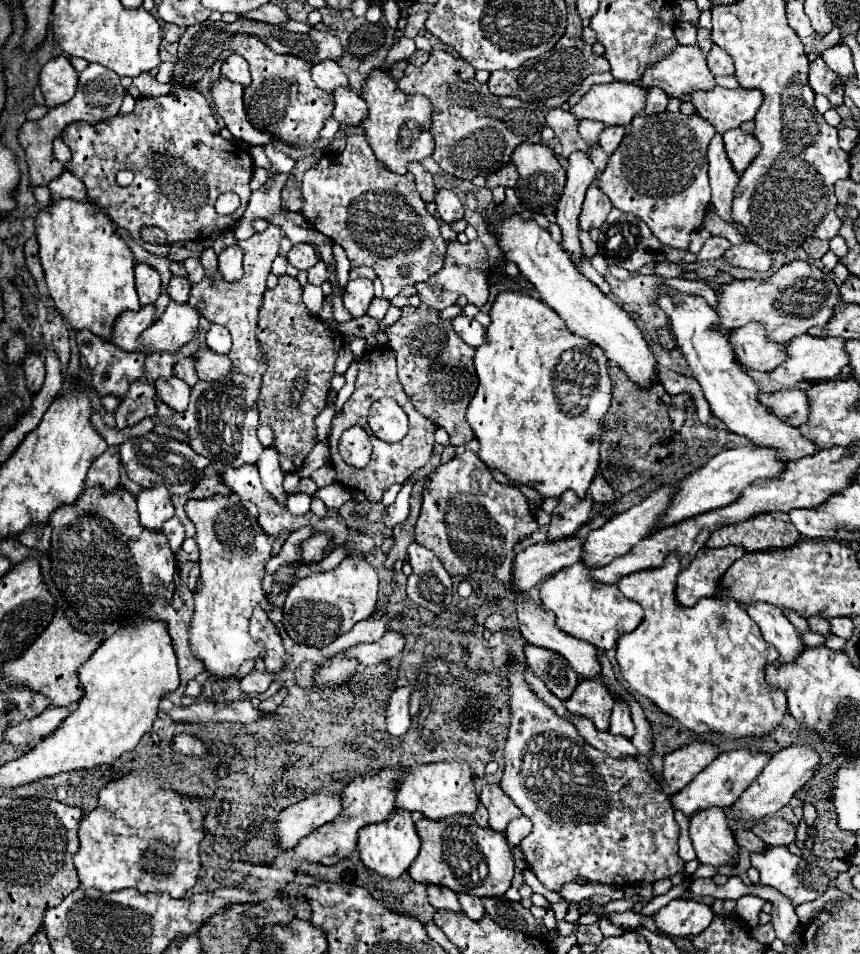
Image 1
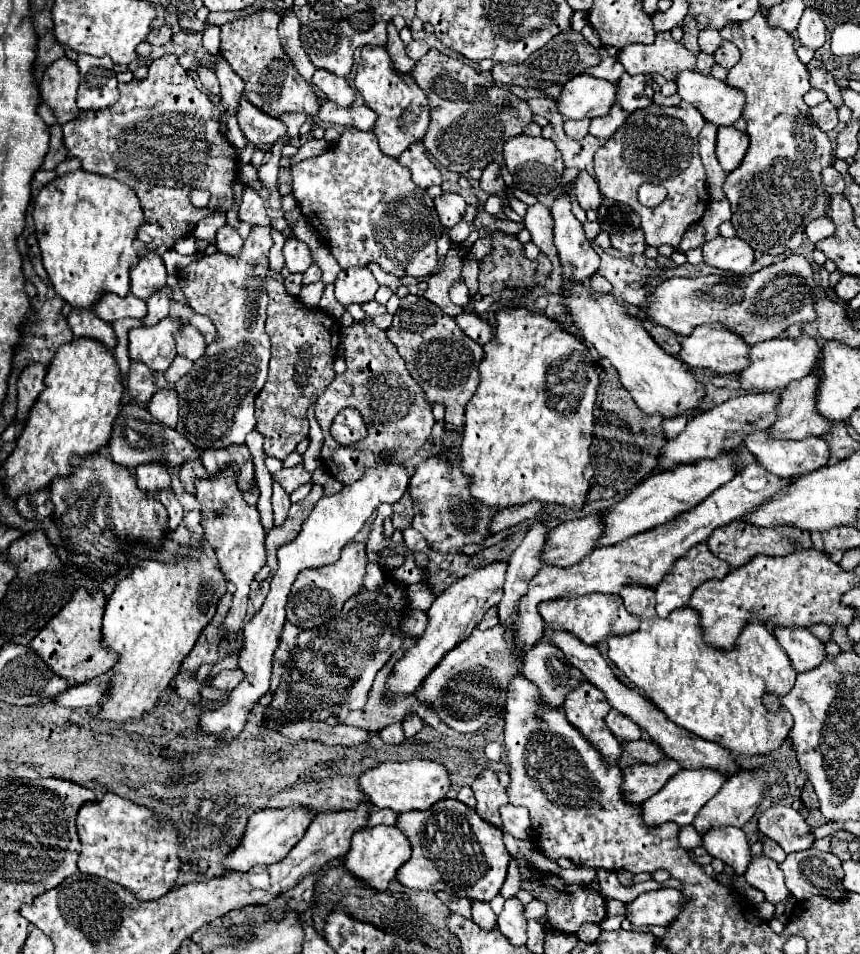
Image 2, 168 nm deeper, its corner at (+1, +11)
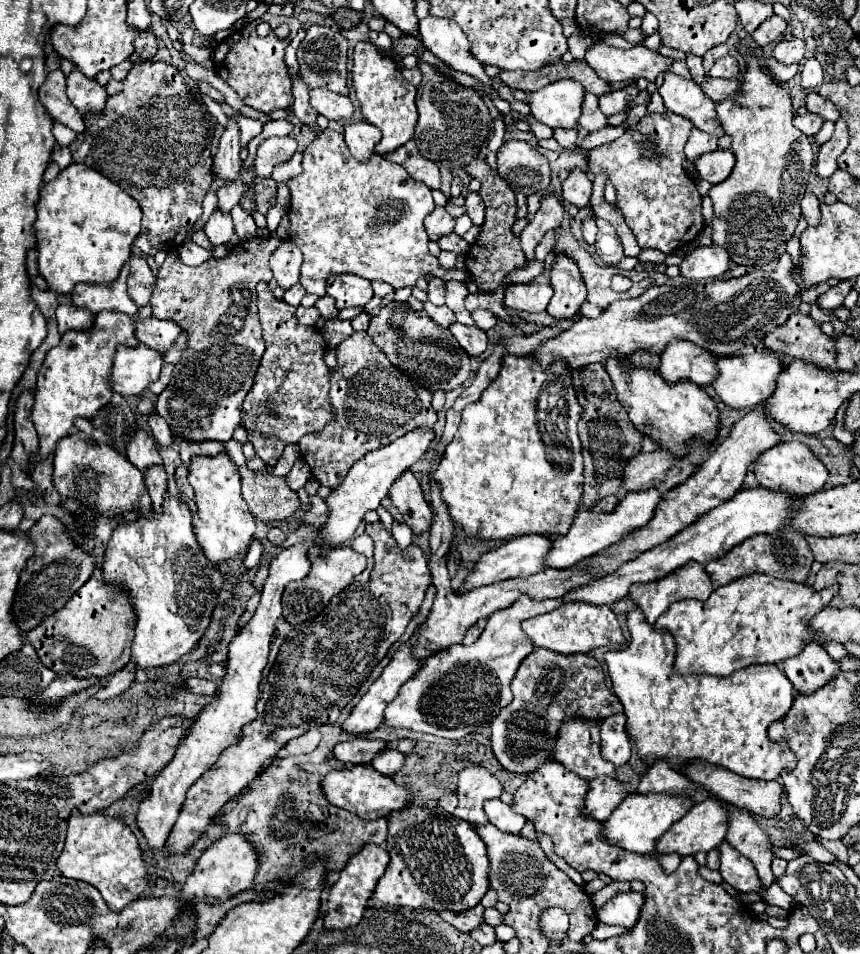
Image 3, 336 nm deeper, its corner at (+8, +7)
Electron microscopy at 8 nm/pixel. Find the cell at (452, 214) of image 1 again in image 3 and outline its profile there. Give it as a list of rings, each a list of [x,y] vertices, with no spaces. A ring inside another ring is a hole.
[[[436,207],[426,219],[424,219],[424,227],[428,233],[430,241],[438,241],[442,235],[448,235],[456,225],[456,219],[450,217],[446,213],[444,207]]]

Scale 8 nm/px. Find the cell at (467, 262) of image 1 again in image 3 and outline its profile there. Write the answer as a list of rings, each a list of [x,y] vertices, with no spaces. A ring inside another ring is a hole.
[[[424,303],[424,311],[432,317],[432,321],[436,323],[436,325],[440,325],[440,327],[450,327],[456,319],[454,319],[454,313],[446,307],[446,305],[442,305],[442,307],[436,307],[436,305],[432,305],[432,303]]]

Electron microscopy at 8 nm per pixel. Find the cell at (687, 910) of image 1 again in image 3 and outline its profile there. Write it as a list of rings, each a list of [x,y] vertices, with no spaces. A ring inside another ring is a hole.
[[[616,893],[608,903],[604,903],[598,911],[596,917],[600,923],[606,925],[620,925],[630,929],[640,915],[640,907],[644,905],[644,895],[642,893]]]

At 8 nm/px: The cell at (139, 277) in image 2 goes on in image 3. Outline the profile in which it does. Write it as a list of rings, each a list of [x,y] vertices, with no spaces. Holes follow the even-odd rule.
[[[140,255],[130,257],[130,275],[128,275],[128,295],[134,299],[138,307],[148,305],[152,289],[154,289],[154,273],[150,271],[146,259]]]

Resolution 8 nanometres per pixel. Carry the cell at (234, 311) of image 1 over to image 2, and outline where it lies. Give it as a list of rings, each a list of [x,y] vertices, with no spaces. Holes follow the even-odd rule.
[[[253,225],[249,237],[245,239],[243,253],[239,257],[229,257],[221,252],[205,256],[203,267],[201,261],[187,265],[177,273],[179,285],[187,297],[191,309],[199,315],[207,315],[217,327],[217,347],[209,347],[203,361],[211,363],[193,363],[193,369],[175,385],[179,393],[179,423],[175,431],[179,431],[185,439],[189,439],[197,449],[225,449],[229,445],[243,445],[245,437],[255,429],[255,397],[263,389],[267,379],[267,367],[271,359],[271,343],[265,333],[265,309],[267,309],[267,293],[265,293],[265,275],[269,271],[269,249],[273,247],[271,227]]]

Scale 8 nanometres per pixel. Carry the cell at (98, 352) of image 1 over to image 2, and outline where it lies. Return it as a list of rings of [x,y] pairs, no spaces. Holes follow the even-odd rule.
[[[73,309],[71,315],[67,317],[67,323],[71,325],[71,331],[77,339],[87,337],[87,339],[101,341],[109,351],[113,351],[117,347],[117,335],[115,335],[111,323],[99,319],[93,311]]]

